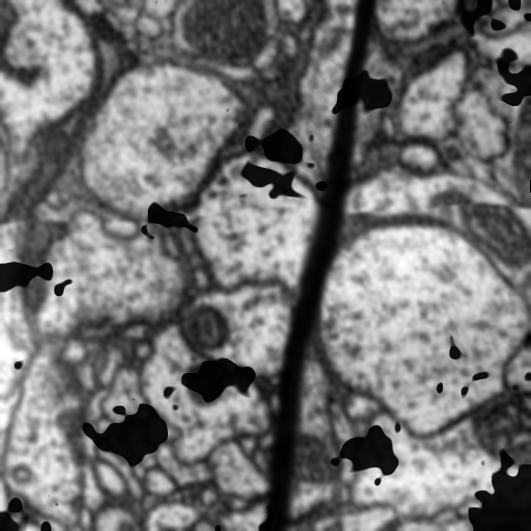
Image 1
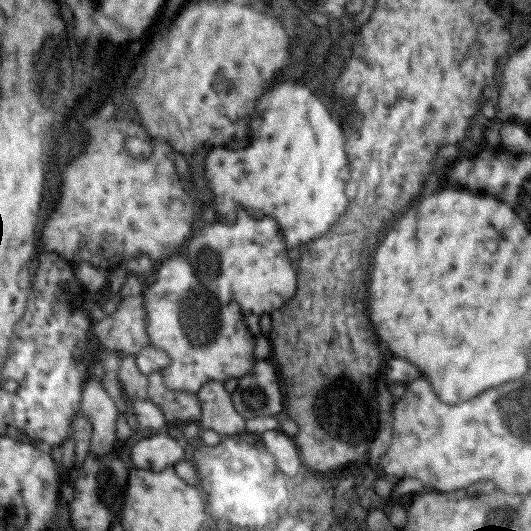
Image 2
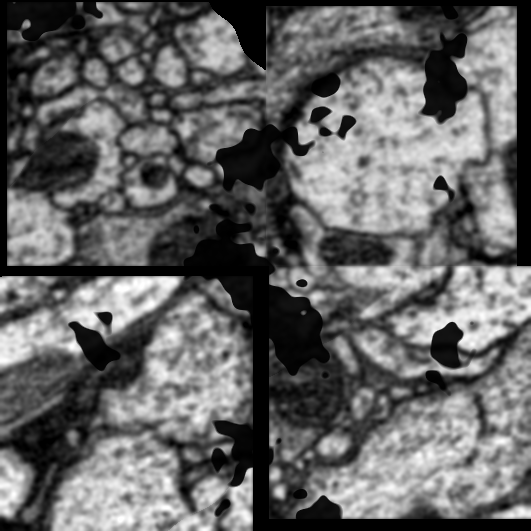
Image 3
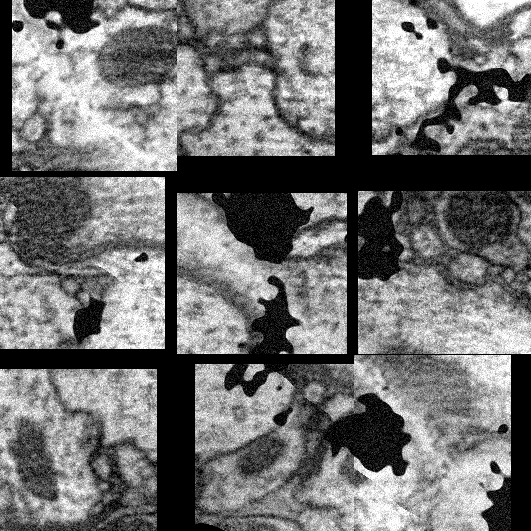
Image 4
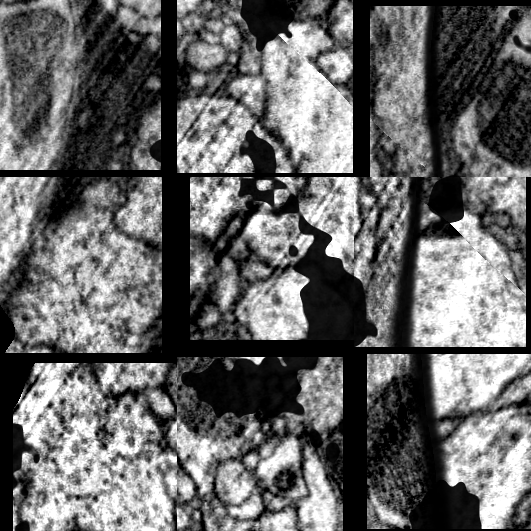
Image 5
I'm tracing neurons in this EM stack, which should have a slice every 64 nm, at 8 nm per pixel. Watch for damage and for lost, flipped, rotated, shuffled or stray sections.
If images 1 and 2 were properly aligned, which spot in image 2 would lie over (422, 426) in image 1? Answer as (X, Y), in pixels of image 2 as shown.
(449, 398)

